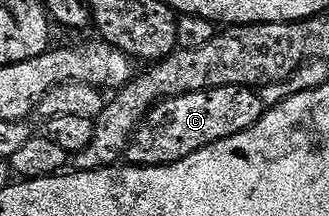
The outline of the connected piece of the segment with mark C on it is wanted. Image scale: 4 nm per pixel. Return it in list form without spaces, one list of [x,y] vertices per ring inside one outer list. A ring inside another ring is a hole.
[[[245,85],[207,89],[183,97],[171,97],[161,102],[146,115],[130,144],[126,146],[125,160],[132,165],[175,165],[209,145],[232,135],[247,133],[262,118],[264,104],[259,94]]]

